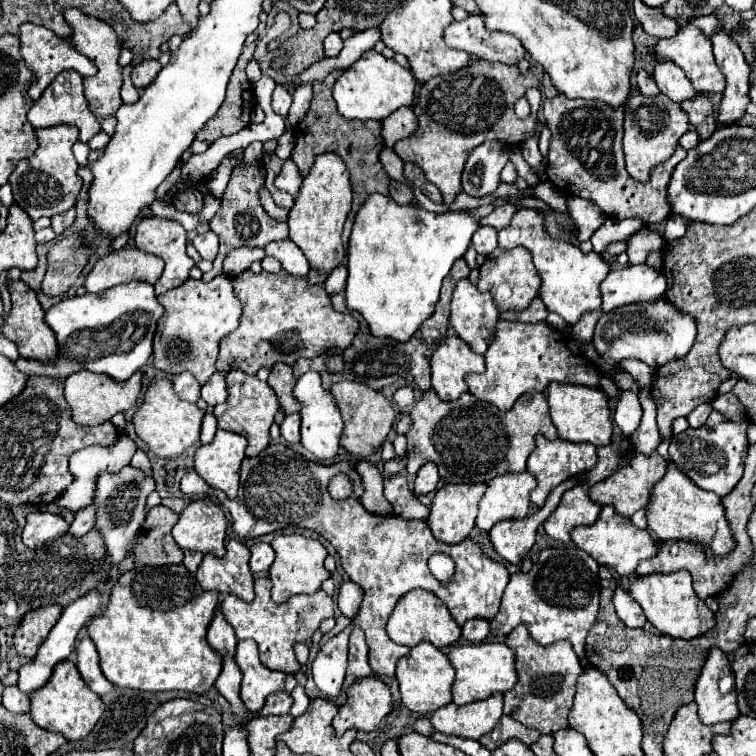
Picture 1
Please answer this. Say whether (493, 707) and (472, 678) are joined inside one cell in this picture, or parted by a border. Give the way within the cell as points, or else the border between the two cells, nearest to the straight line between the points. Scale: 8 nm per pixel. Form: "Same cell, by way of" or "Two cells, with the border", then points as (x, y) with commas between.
Two cells, with the border (452, 702), (455, 705), (461, 706), (480, 701), (481, 699), (487, 699), (487, 697), (496, 692), (503, 694)

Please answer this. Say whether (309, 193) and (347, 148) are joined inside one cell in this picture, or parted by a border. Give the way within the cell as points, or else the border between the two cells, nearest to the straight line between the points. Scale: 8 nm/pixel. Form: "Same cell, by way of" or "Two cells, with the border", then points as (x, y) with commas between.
Two cells, with the border (304, 178), (311, 170), (311, 167), (313, 167), (317, 155), (320, 155), (322, 152), (335, 152), (347, 164), (352, 186)

